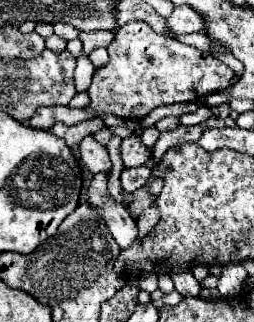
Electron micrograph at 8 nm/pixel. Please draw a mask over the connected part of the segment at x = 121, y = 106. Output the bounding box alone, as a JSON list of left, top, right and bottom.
[30,21,234,129]

